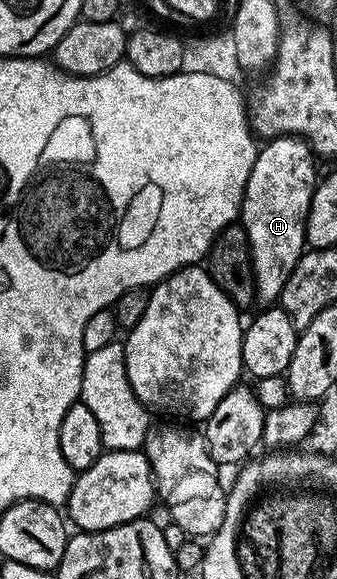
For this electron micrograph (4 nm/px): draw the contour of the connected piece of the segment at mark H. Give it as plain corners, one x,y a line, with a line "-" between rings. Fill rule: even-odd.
281,135
278,139
268,140
258,150
255,165
247,177
239,223
249,238
258,304
273,305
280,300
283,285
287,285
287,277
291,277
291,269
295,269
306,250
305,222
313,200
313,188
319,182
313,162
313,150
304,139

